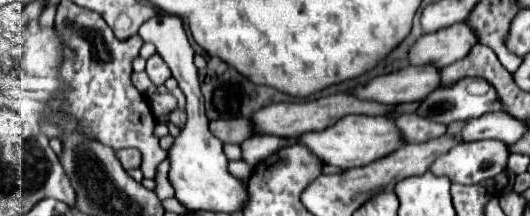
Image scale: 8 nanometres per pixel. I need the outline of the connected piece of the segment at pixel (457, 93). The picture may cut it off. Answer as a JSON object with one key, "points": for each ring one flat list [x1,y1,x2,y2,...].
{"points":[[464,77,464,79,456,81,452,87,438,87,424,101,420,101,420,105,416,109,416,113,420,117,434,121,434,123,442,123,442,125,450,125,454,121,468,121,468,119,480,117,488,111,502,111,502,105,500,105,498,95,492,89,492,85,488,81,484,81,482,77]]}

